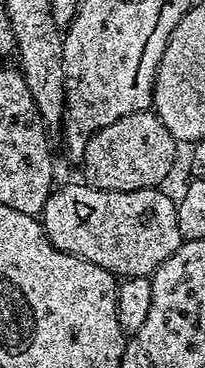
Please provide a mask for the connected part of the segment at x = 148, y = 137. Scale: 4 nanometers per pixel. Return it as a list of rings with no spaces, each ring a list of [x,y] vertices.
[[[154,111],[125,114],[89,138],[81,161],[82,179],[90,187],[110,192],[159,188],[175,164],[175,148],[177,141]]]

